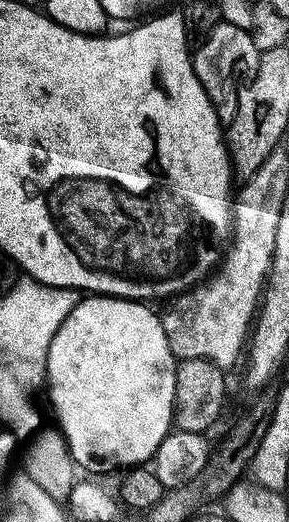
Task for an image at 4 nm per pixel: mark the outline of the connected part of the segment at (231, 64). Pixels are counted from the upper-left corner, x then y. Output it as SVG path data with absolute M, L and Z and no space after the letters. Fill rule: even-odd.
M223 21L218 23L201 46L193 56L194 72L200 85L204 85L218 118L223 124L229 125L238 112L238 92L254 78L263 54L257 51L251 32Z

